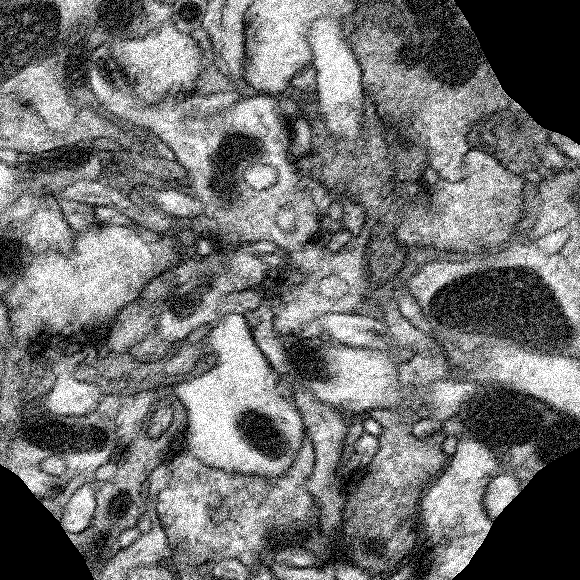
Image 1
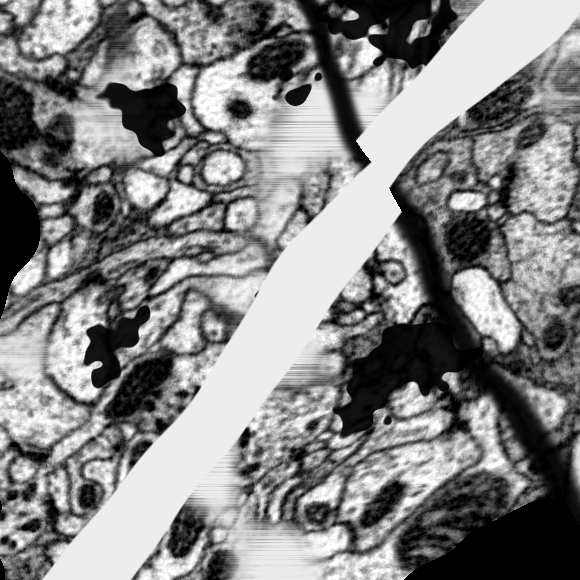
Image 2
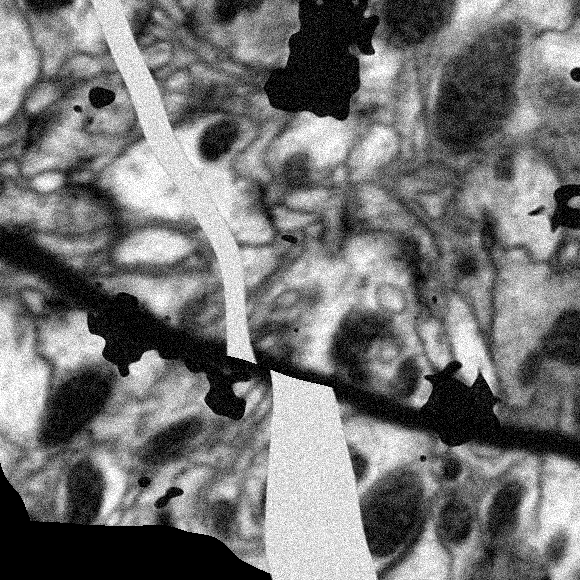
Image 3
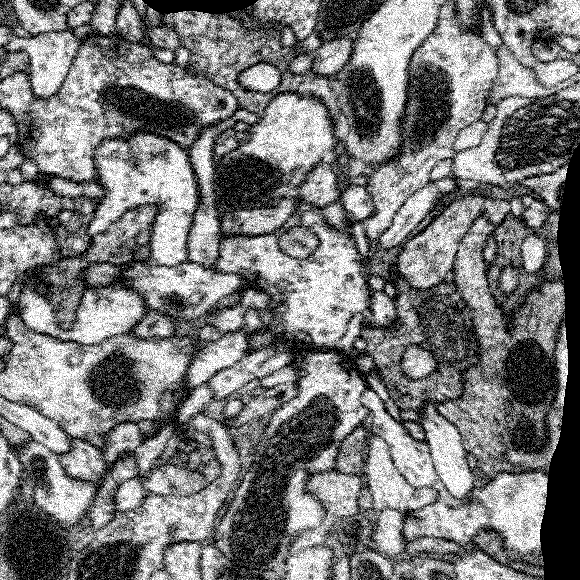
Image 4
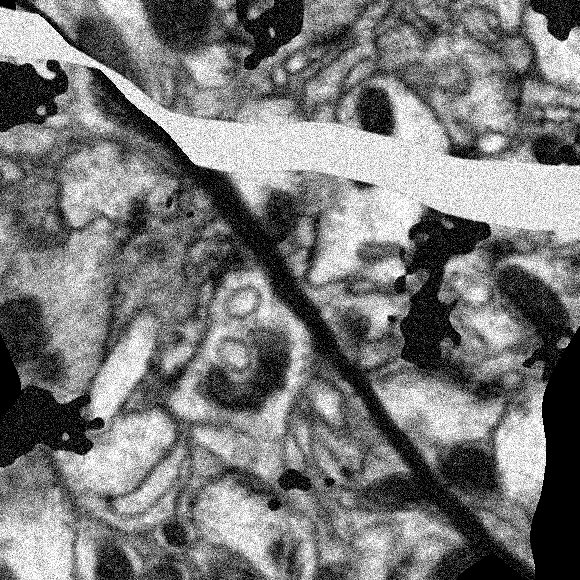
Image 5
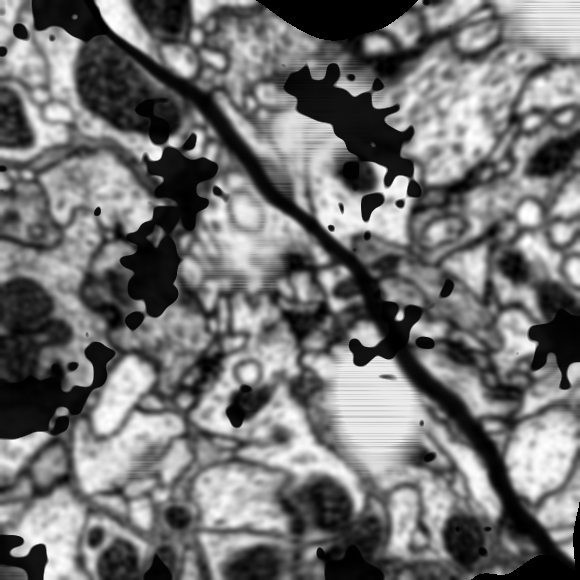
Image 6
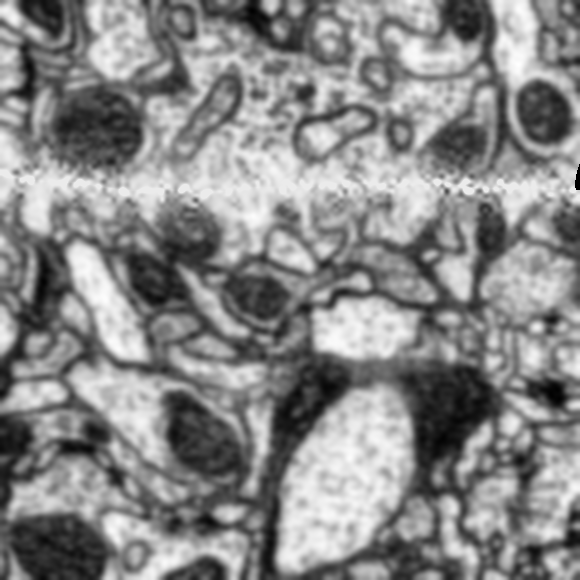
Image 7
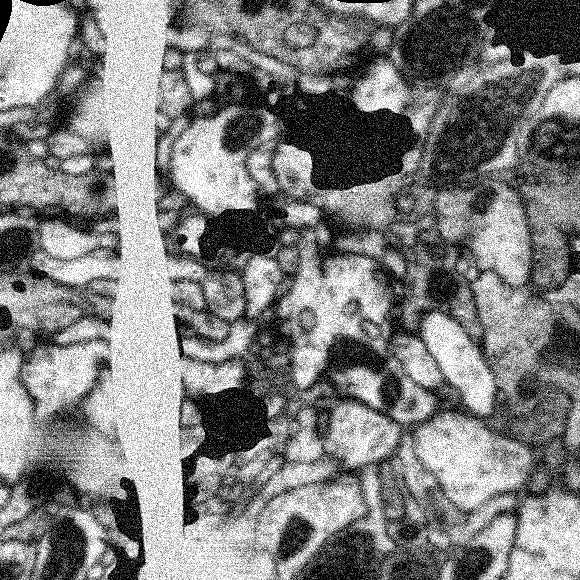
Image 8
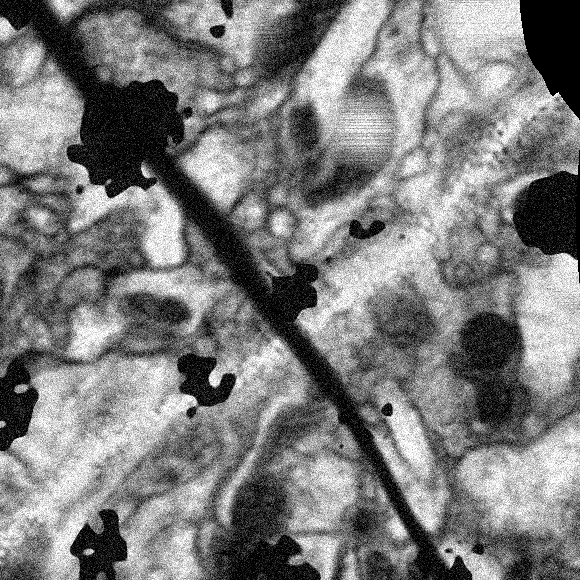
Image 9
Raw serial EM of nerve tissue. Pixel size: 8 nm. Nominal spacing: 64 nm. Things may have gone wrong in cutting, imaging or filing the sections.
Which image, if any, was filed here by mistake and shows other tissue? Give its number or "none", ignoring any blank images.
7

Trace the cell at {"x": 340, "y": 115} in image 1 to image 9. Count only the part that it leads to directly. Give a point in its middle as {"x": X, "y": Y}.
{"x": 403, "y": 422}

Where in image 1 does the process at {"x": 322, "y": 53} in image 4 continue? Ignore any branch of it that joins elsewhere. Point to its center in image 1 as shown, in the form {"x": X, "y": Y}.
{"x": 444, "y": 400}

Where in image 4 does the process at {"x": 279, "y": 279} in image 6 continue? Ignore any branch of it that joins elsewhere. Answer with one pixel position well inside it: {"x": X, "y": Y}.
{"x": 232, "y": 347}

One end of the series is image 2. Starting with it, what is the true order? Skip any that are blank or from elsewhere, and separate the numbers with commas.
2, 8, 3, 5, 1, 6, 9, 4

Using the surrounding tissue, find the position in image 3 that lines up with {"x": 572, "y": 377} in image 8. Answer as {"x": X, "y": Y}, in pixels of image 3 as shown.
{"x": 567, "y": 366}

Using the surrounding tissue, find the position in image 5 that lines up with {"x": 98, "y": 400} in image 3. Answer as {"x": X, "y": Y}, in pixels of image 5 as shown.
{"x": 447, "y": 473}

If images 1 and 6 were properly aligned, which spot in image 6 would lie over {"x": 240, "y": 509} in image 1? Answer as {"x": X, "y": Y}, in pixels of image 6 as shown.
{"x": 408, "y": 110}

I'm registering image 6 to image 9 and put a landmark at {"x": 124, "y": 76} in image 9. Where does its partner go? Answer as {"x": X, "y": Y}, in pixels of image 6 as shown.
{"x": 290, "y": 58}

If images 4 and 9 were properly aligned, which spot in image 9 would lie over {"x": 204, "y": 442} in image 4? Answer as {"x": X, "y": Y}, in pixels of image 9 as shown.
{"x": 208, "y": 426}

